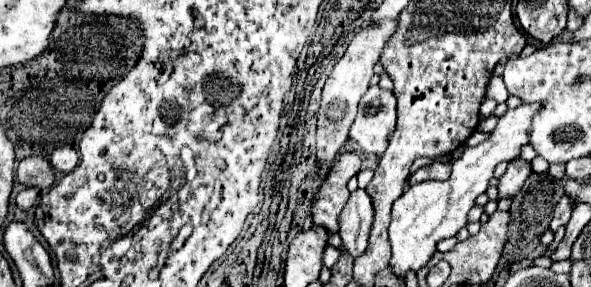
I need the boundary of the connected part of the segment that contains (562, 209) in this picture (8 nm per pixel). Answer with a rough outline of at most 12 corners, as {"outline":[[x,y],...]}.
{"outline":[[570,196],[554,208],[554,218],[550,228],[556,232],[560,226],[566,226],[574,210]]}

